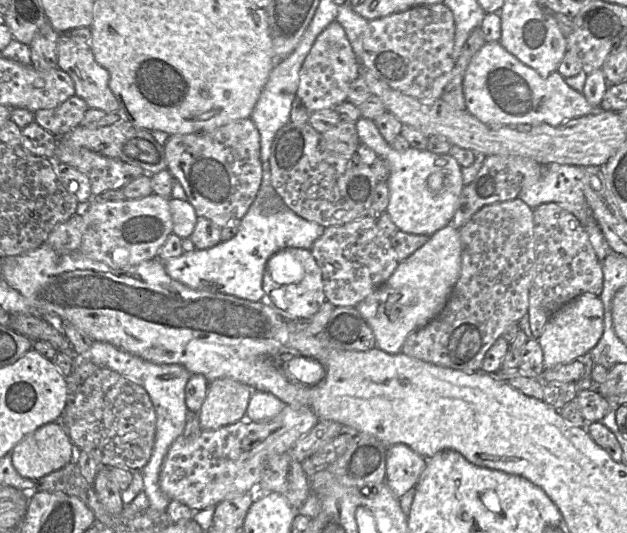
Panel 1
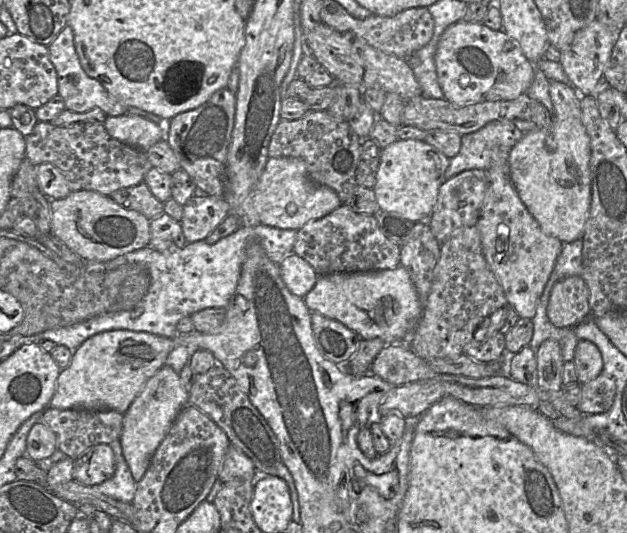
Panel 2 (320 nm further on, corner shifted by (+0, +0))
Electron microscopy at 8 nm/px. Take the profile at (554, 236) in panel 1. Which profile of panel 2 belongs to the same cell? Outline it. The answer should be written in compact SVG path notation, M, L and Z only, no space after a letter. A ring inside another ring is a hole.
M569 276L554 284L547 306L547 316L554 326L573 327L589 315L589 291L580 276Z

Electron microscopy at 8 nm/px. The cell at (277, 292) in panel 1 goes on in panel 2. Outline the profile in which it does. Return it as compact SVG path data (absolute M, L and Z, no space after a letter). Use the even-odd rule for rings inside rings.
M295 253L287 256L279 264L279 269L281 278L290 292L301 298L313 288L318 278L313 267Z

